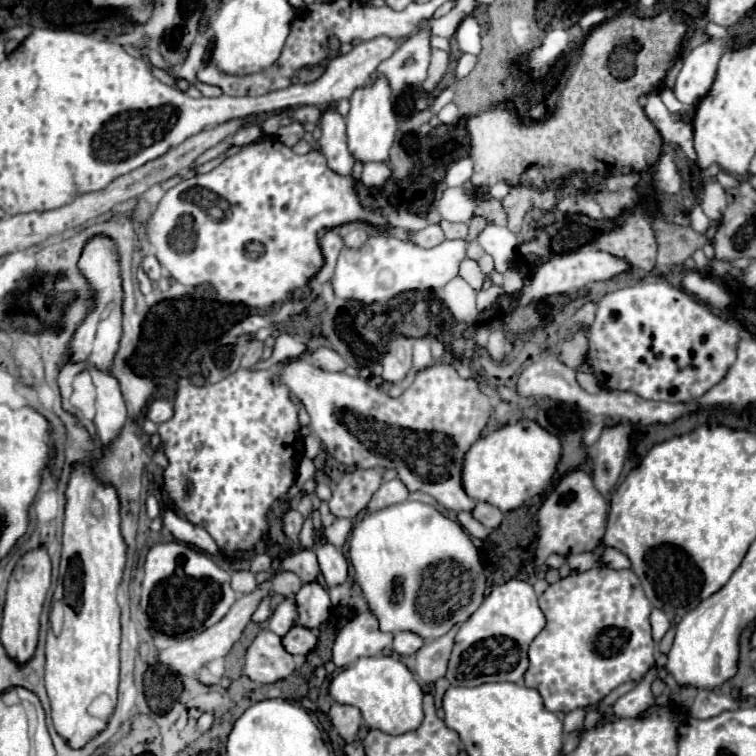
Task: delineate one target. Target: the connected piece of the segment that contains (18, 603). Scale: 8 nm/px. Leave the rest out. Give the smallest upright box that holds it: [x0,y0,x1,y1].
[1,545,51,661]

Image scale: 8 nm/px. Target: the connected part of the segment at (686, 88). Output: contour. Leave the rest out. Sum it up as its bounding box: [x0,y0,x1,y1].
[673,39,731,107]

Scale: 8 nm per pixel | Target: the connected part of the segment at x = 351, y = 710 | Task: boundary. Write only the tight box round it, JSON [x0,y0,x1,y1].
[329,703,361,743]

